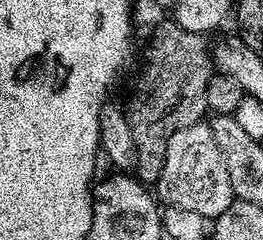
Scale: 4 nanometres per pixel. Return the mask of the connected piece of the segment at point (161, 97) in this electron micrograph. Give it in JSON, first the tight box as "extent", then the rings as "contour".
{"extent":[124,21,215,185],"contour":[[[172,21],[158,22],[148,33],[145,64],[137,75],[133,96],[124,110],[134,137],[136,178],[146,185],[153,185],[159,173],[163,173],[167,141],[171,141],[179,129],[187,129],[187,125],[195,125],[206,118],[209,111],[207,85],[215,68],[211,43],[205,35],[191,33],[183,29],[183,25]]]}

